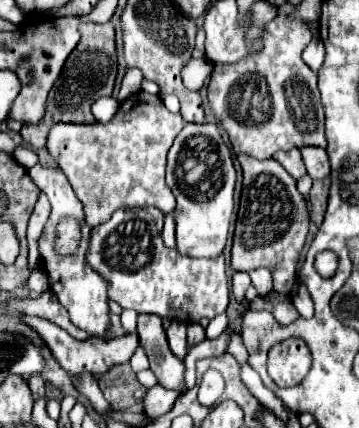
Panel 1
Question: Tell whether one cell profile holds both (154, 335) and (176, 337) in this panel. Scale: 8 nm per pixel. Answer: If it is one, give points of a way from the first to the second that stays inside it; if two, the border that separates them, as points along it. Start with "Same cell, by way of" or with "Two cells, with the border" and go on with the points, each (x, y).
Two cells, with the border (166, 330), (165, 335), (167, 335), (168, 344), (169, 347), (172, 349), (173, 355), (177, 356), (178, 358), (184, 359)

